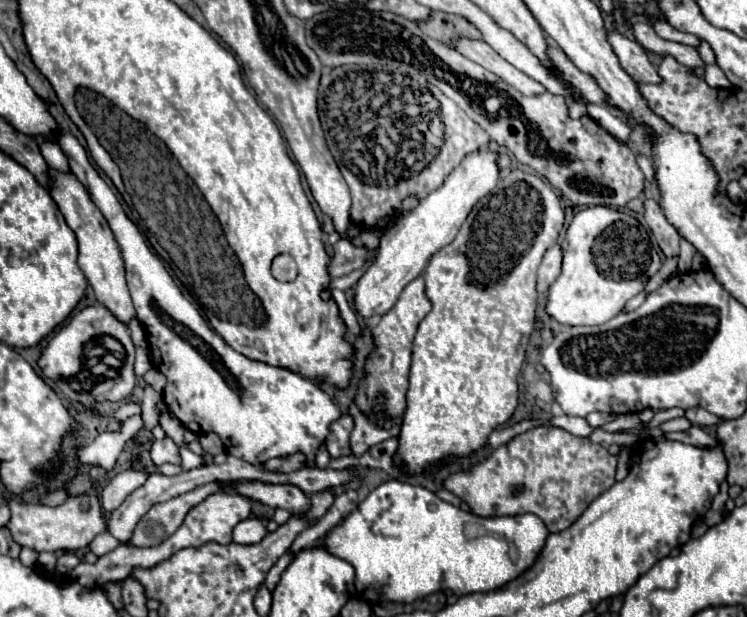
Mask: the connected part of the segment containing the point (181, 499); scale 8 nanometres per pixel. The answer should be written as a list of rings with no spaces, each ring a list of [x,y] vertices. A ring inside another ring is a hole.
[[[220,482],[204,484],[200,488],[194,488],[192,492],[186,492],[182,496],[176,496],[172,500],[166,500],[162,504],[154,504],[142,520],[136,524],[134,534],[130,538],[130,544],[136,548],[150,548],[162,544],[168,536],[176,532],[176,528],[182,524],[188,510],[196,504],[200,504],[208,494],[220,490]]]

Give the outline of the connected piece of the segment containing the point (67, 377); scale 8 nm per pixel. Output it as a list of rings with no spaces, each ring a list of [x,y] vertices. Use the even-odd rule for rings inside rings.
[[[94,304],[88,306],[84,310],[80,310],[76,316],[72,316],[72,320],[68,322],[68,326],[62,326],[54,338],[48,342],[46,350],[42,352],[38,366],[42,368],[42,372],[58,384],[58,388],[62,390],[62,394],[68,400],[76,400],[84,406],[94,406],[98,402],[120,402],[130,398],[132,390],[134,390],[134,382],[136,382],[136,374],[134,374],[134,344],[130,340],[130,332],[128,328],[118,322],[104,306]],[[102,336],[112,336],[116,338],[124,350],[126,350],[126,358],[122,360],[120,368],[112,368],[108,364],[102,362],[100,354],[94,352],[90,358],[86,358],[86,344],[92,342],[92,338],[102,338]]]

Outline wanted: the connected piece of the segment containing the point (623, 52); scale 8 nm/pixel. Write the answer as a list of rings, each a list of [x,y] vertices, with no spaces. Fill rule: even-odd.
[[[612,32],[608,36],[616,56],[620,58],[622,68],[634,76],[638,82],[642,84],[660,84],[660,74],[656,70],[656,66],[650,62],[646,50],[632,38],[626,38],[618,32]]]

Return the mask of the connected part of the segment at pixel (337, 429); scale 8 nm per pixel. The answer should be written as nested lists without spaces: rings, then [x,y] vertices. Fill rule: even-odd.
[[[344,414],[340,420],[336,420],[330,428],[330,434],[326,438],[326,448],[328,448],[328,454],[330,458],[336,458],[336,448],[338,452],[342,454],[350,454],[350,444],[348,444],[348,438],[350,438],[350,432],[354,428],[354,422],[352,422],[352,416]]]

